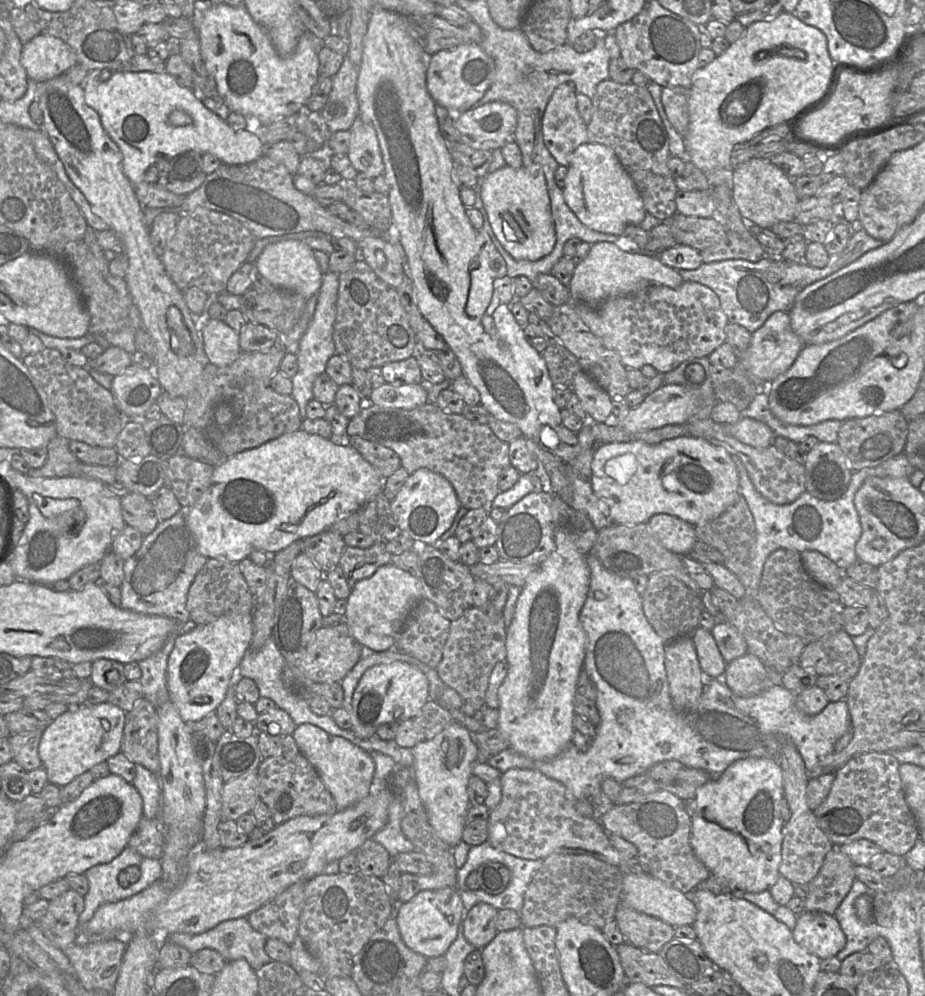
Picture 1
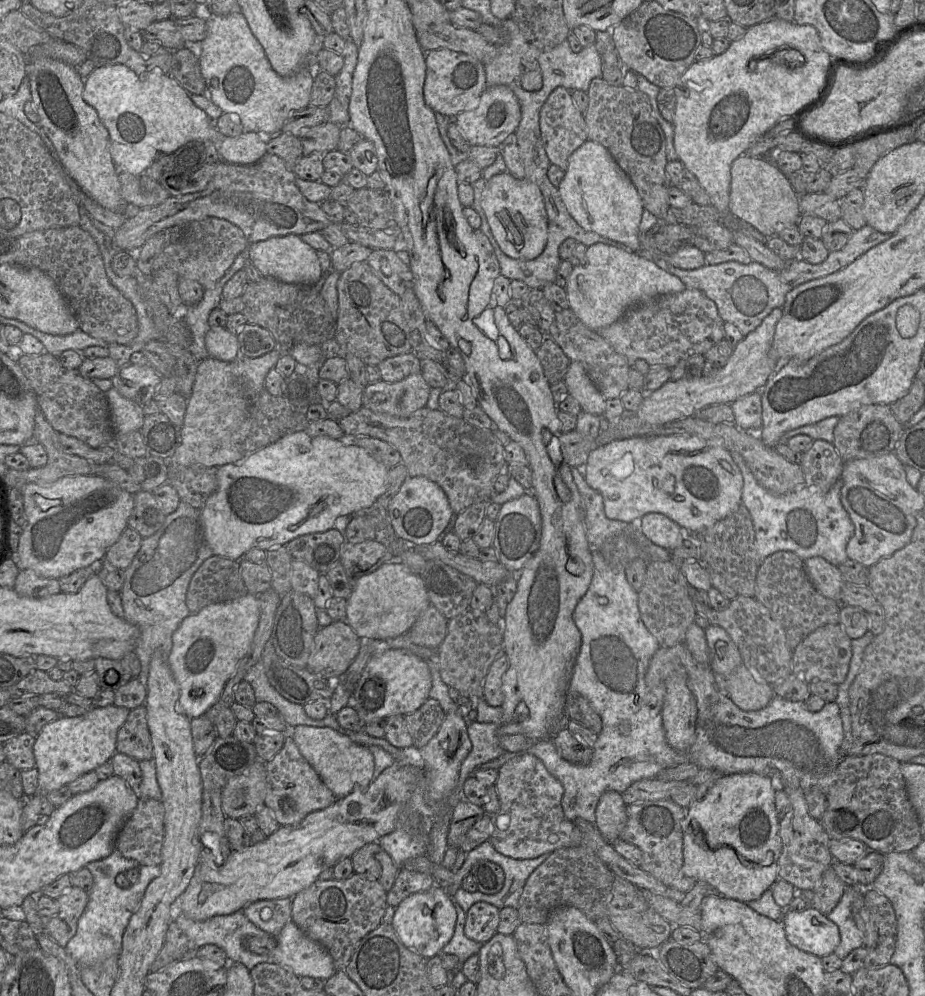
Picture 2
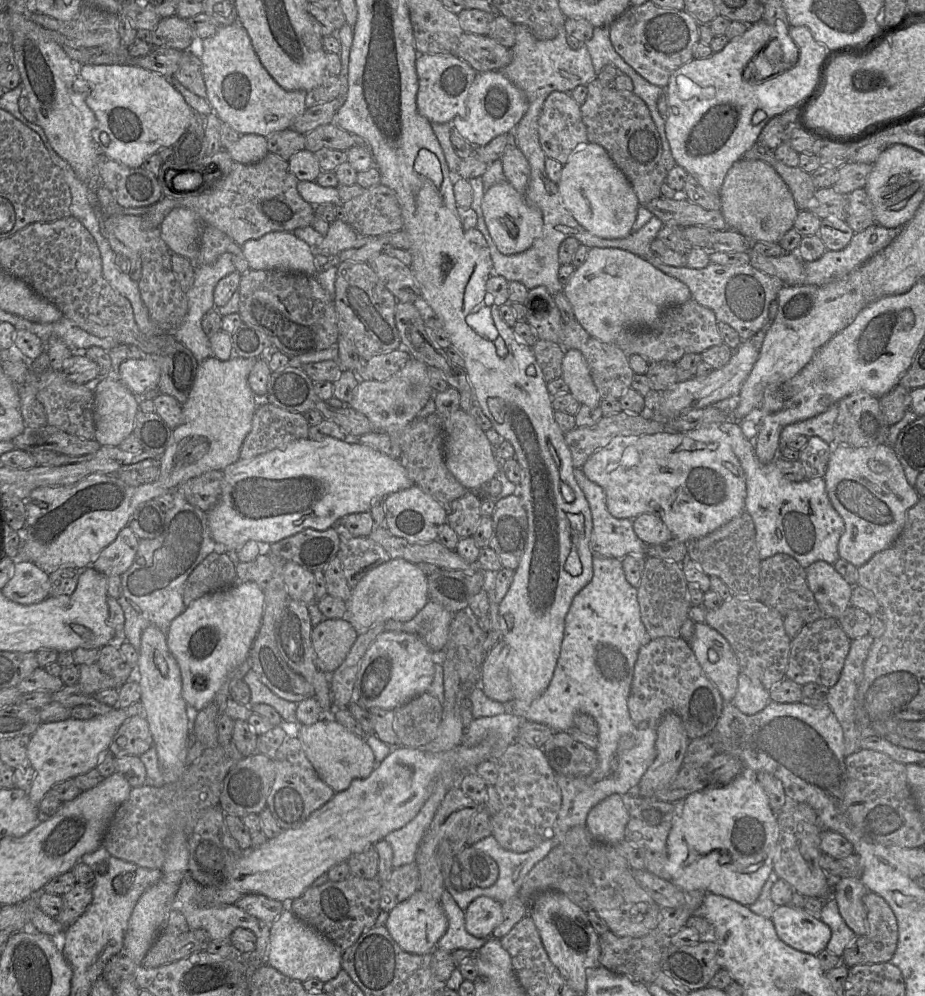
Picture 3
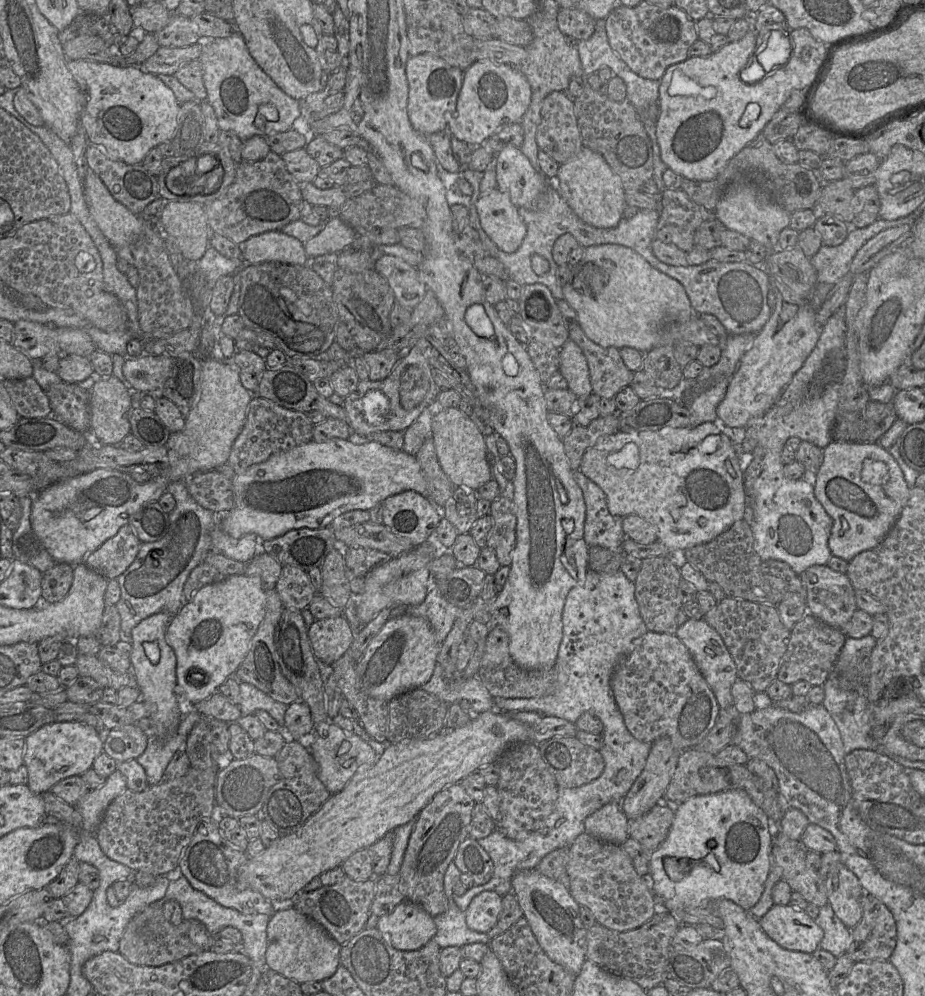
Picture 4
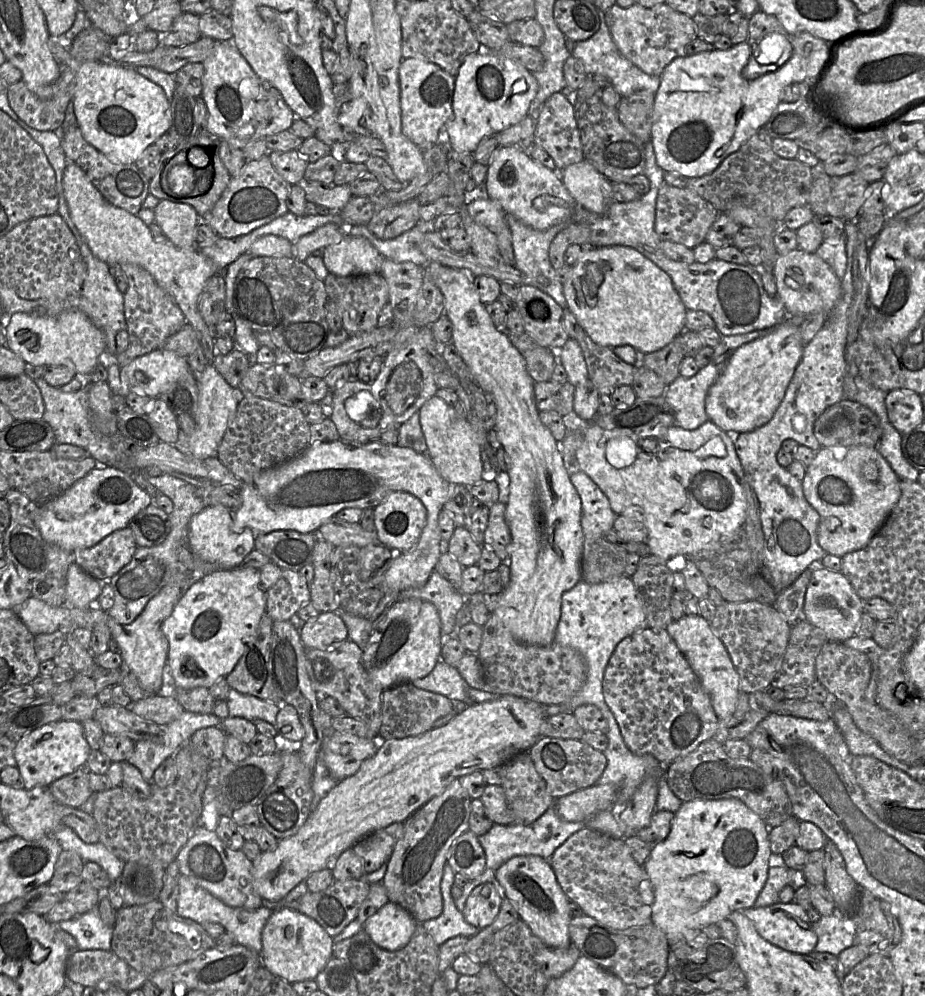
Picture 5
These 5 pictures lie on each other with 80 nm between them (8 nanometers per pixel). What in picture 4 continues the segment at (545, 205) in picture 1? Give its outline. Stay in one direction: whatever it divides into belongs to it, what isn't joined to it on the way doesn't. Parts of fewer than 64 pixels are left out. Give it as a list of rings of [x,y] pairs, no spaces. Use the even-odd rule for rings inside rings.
[[[493,189],[476,203],[480,223],[497,247],[505,253],[514,253],[521,246],[527,227],[510,195]]]

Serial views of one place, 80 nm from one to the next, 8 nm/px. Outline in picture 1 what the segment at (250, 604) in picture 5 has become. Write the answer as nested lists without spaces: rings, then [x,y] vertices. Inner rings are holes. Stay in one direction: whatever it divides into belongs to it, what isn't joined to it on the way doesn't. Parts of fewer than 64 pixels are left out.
[[[252,613],[224,615],[176,637],[168,659],[167,688],[170,700],[187,724],[192,725],[215,713],[250,646],[253,629]]]

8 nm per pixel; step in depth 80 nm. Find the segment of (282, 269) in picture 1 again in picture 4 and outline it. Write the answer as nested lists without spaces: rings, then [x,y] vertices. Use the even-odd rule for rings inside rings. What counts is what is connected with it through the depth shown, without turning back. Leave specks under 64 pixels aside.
[[[269,231],[252,236],[238,244],[243,259],[248,264],[277,262],[294,265],[309,265],[304,244],[281,231]]]

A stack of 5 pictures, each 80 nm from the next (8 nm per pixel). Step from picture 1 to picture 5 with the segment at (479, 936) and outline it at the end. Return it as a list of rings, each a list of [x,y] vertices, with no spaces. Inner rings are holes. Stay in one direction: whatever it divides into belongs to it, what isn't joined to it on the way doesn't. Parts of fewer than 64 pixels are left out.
[[[494,883],[477,885],[468,897],[464,919],[478,929],[484,929],[496,919],[502,904],[503,892]]]

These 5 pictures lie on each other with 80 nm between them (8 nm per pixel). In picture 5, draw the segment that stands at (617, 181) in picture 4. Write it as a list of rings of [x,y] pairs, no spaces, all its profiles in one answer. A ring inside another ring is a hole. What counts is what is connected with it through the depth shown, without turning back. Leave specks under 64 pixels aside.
[[[589,161],[571,164],[559,175],[576,204],[597,215],[604,214],[613,200],[611,181]]]

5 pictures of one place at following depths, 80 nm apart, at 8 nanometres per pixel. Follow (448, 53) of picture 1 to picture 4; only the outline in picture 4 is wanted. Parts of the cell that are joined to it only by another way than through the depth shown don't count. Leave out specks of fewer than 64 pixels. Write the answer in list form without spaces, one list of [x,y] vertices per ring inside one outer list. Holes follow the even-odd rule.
[[[431,53],[411,56],[405,71],[409,86],[407,113],[414,130],[426,137],[447,131],[447,125],[456,110],[464,71]]]

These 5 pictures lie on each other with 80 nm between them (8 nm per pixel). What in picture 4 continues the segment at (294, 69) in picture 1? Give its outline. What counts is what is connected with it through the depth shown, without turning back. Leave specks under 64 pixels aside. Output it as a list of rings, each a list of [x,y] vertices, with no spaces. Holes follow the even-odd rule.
[[[233,32],[225,38],[200,37],[198,42],[202,45],[200,62],[207,101],[213,107],[220,130],[232,131],[242,141],[245,141],[253,136],[266,138],[293,128],[295,120],[302,114],[302,103],[284,93],[260,68],[251,56],[245,40],[239,32]],[[265,104],[270,104],[277,109],[278,119],[276,121],[266,121],[260,115],[257,115],[260,106]]]

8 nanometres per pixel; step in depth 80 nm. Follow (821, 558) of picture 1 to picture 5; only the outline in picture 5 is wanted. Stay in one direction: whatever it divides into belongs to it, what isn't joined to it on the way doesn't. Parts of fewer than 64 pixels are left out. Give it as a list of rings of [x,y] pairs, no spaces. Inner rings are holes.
[[[821,565],[812,568],[803,608],[803,618],[818,627],[830,641],[844,642],[853,637],[863,614],[862,598],[841,571]]]

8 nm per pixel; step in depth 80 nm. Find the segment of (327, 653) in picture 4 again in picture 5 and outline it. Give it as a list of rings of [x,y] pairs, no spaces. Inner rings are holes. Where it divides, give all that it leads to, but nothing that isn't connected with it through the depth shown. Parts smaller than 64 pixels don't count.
[[[320,612],[304,623],[300,637],[306,648],[324,650],[333,643],[348,639],[348,630],[337,612]]]

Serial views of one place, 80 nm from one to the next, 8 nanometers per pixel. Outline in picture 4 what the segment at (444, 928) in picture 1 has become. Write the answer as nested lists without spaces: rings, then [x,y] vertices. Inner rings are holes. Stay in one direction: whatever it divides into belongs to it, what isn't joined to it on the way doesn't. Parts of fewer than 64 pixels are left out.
[[[410,901],[400,903],[392,913],[381,916],[376,929],[393,948],[400,951],[422,948],[437,931],[434,917]]]

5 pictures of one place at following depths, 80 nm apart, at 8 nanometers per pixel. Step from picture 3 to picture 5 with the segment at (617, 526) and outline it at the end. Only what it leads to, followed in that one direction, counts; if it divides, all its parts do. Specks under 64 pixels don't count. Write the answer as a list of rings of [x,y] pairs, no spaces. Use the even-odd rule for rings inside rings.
[[[574,470],[571,483],[581,498],[581,526],[586,536],[603,536],[613,528],[616,514],[610,507],[607,496],[583,471]]]

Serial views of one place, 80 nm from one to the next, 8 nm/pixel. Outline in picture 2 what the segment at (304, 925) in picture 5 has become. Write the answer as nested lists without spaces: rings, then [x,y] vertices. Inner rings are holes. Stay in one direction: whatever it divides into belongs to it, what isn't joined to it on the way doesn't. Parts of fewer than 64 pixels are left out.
[[[293,921],[285,924],[276,936],[277,945],[270,952],[270,960],[284,968],[291,970],[296,976],[319,978],[328,980],[336,973],[333,959],[329,952],[319,943],[309,938]]]

